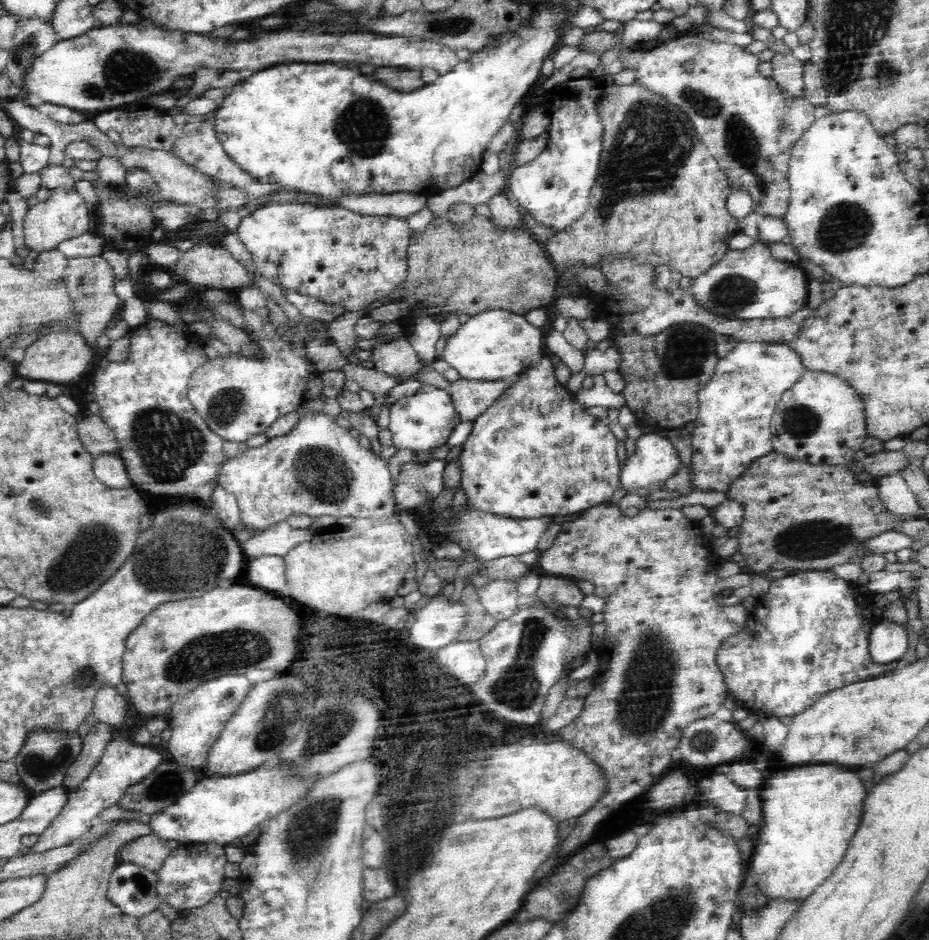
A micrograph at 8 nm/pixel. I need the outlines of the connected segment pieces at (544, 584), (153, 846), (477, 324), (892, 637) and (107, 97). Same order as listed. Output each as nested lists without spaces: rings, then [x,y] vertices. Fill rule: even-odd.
[[[541,575],[536,596],[552,606],[575,605],[579,608],[585,594],[570,577]]]
[[[148,834],[126,841],[120,848],[119,860],[131,862],[155,872],[161,864],[164,864],[169,850],[164,839]]]
[[[502,309],[480,312],[464,322],[455,334],[447,338],[446,345],[438,359],[445,360],[459,372],[459,378],[466,380],[509,380],[526,372],[536,354],[545,354],[545,331],[536,328],[527,318],[515,312]]]
[[[882,617],[870,631],[868,648],[876,664],[901,661],[908,650],[908,633],[902,625]]]
[[[124,23],[94,27],[83,35],[68,40],[59,40],[47,52],[36,58],[29,68],[21,74],[21,84],[41,103],[56,104],[74,108],[78,111],[107,111],[120,109],[124,106],[143,102],[155,95],[165,94],[174,90],[174,82],[183,78],[193,78],[200,68],[215,68],[220,70],[259,71],[290,62],[334,62],[348,65],[348,62],[368,62],[377,67],[402,67],[406,69],[433,68],[439,75],[450,72],[459,63],[459,59],[451,48],[439,41],[430,41],[416,36],[390,36],[380,33],[346,32],[324,33],[312,30],[286,30],[286,32],[268,32],[256,34],[253,39],[236,40],[231,38],[212,38],[208,35],[182,32],[178,30],[162,30],[156,26],[145,27],[139,23]]]

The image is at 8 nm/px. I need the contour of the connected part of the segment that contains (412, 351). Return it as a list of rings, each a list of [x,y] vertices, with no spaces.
[[[407,337],[380,342],[371,352],[370,361],[374,364],[373,369],[397,378],[400,383],[425,367],[420,363],[418,353]]]

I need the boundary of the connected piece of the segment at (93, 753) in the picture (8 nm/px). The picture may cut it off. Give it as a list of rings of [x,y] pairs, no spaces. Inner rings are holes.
[[[103,721],[95,724],[94,728],[89,728],[88,735],[83,742],[83,748],[76,761],[68,768],[68,773],[64,778],[64,786],[68,790],[73,790],[80,786],[96,764],[101,760],[107,745],[113,740],[114,730],[110,724]]]

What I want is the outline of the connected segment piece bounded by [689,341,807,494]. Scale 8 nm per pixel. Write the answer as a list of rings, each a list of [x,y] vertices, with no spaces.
[[[738,341],[737,344],[734,345],[733,348],[730,349],[722,358],[719,358],[718,364],[716,364],[716,372],[714,372],[714,376],[706,382],[704,388],[697,392],[699,413],[695,418],[695,429],[692,432],[693,455],[689,460],[690,471],[692,471],[692,490],[718,491],[726,494],[726,492],[730,490],[731,484],[734,483],[734,481],[751,466],[752,462],[773,451],[771,443],[771,418],[776,410],[776,405],[785,390],[792,388],[792,386],[796,384],[796,381],[800,380],[800,376],[802,376],[806,370],[807,368],[802,366],[796,351],[785,346],[784,342],[781,342],[780,344],[772,344],[771,341]]]

